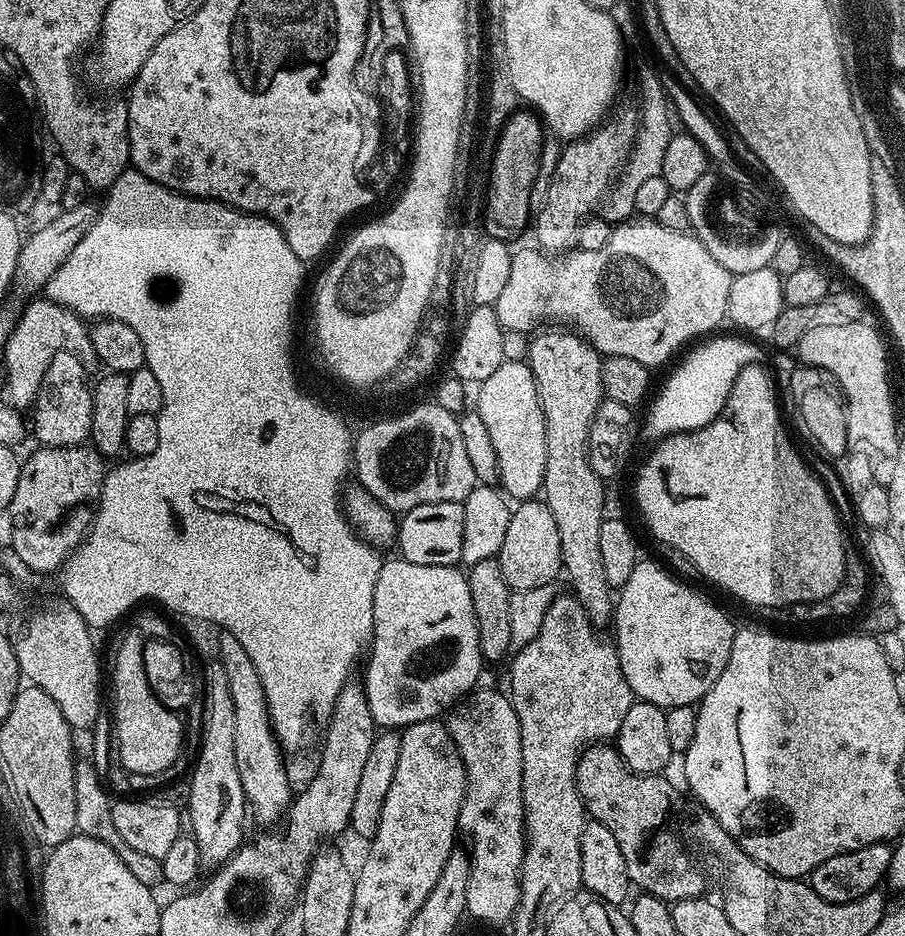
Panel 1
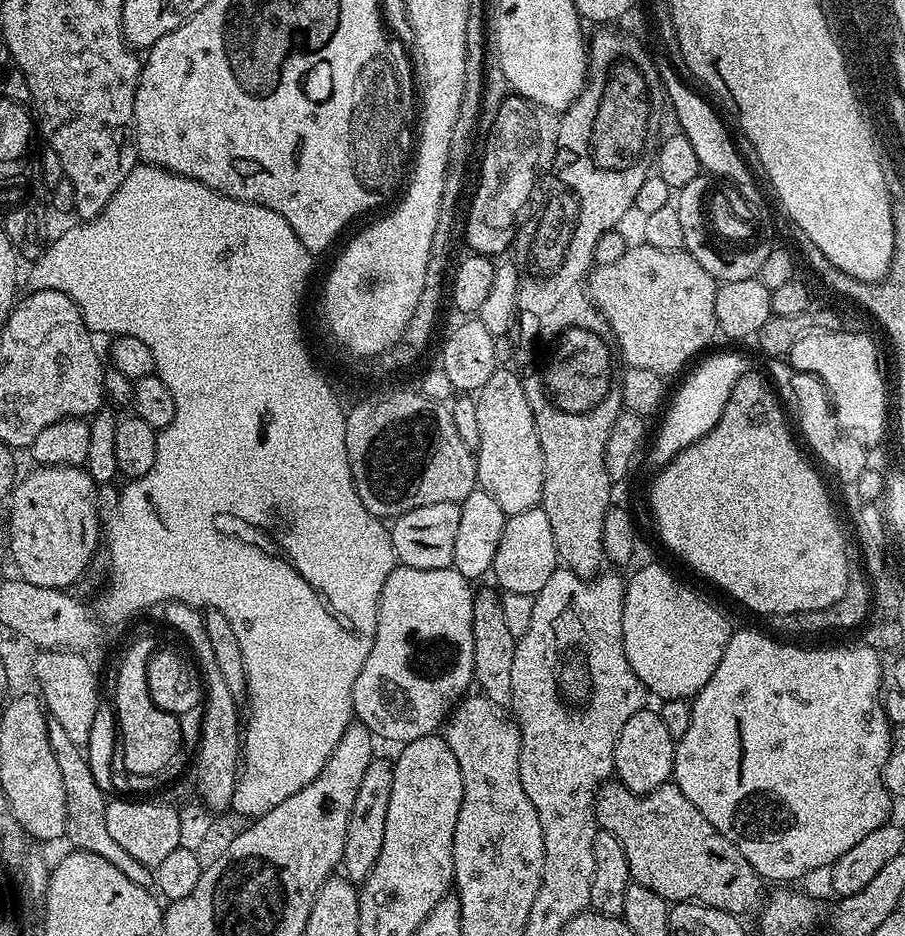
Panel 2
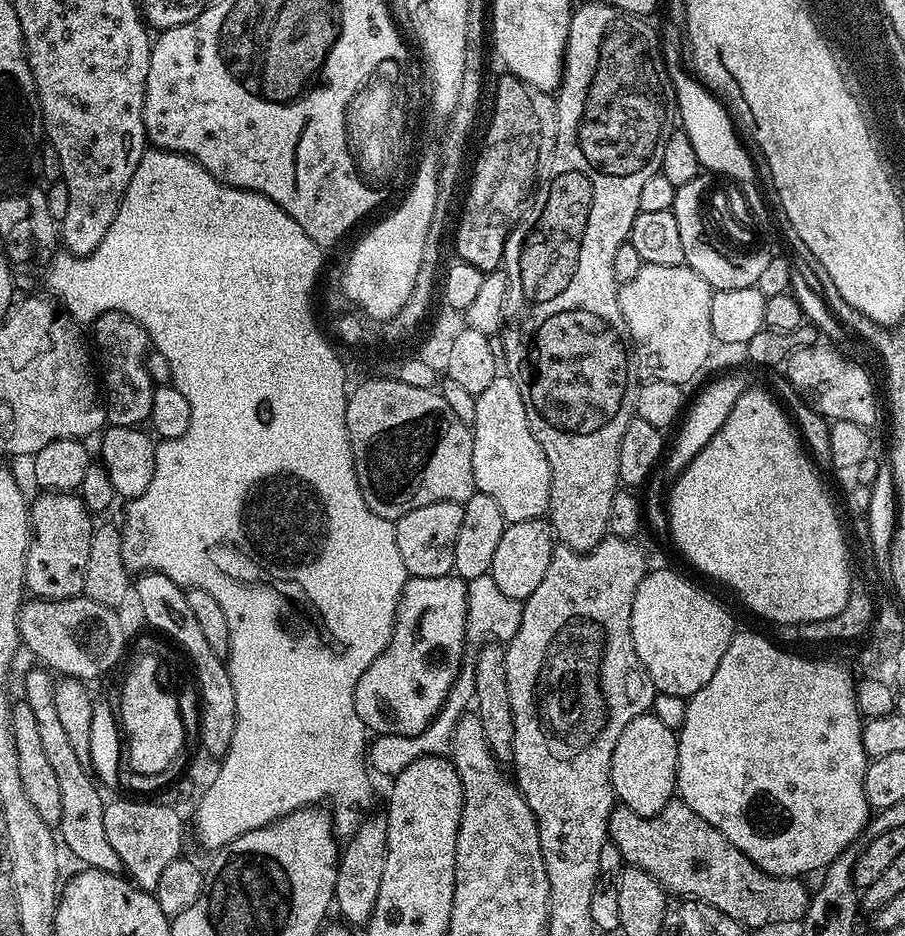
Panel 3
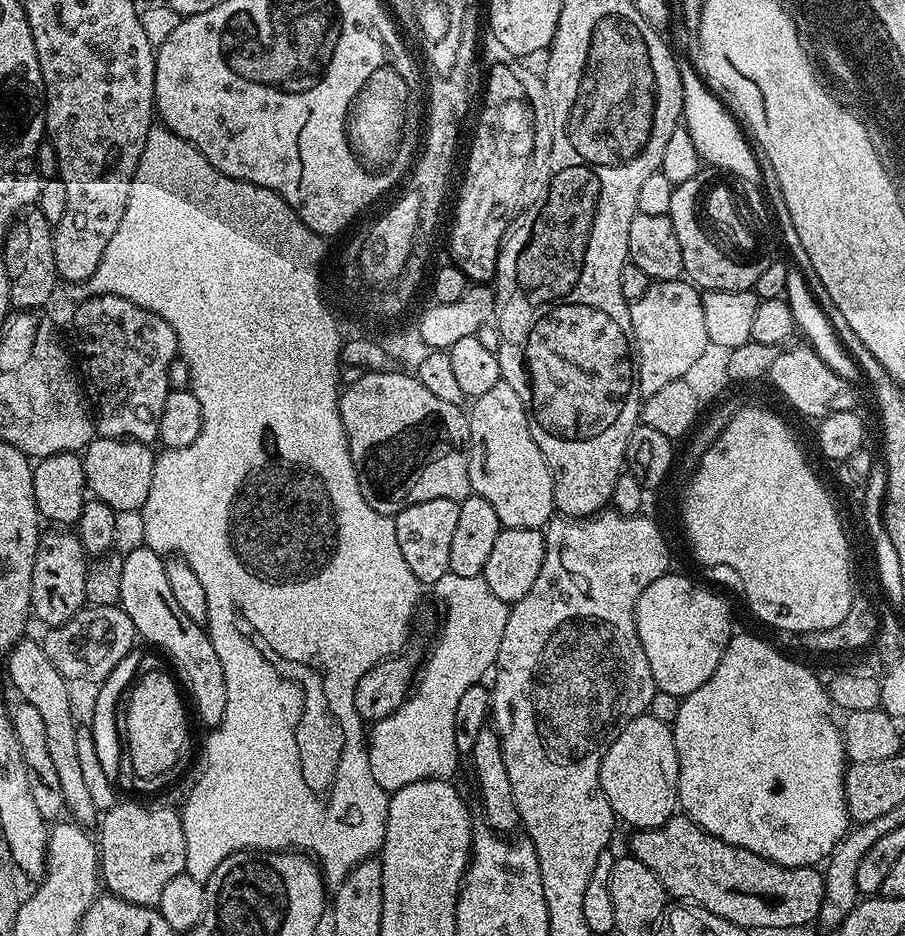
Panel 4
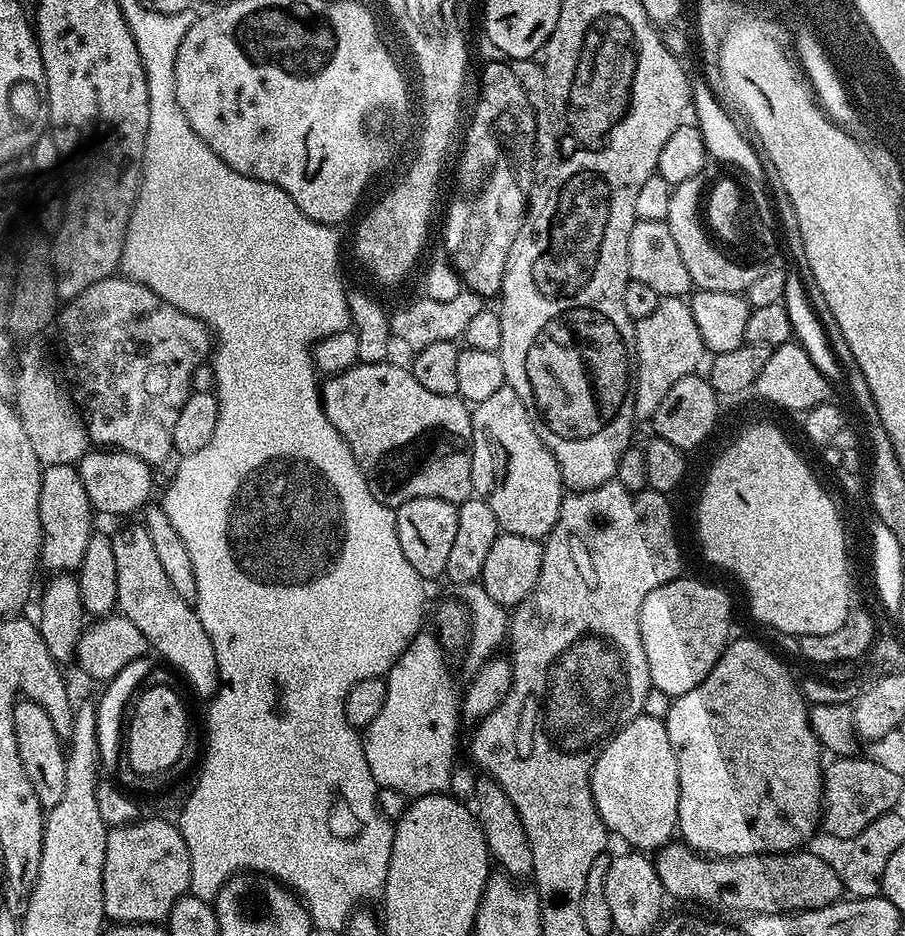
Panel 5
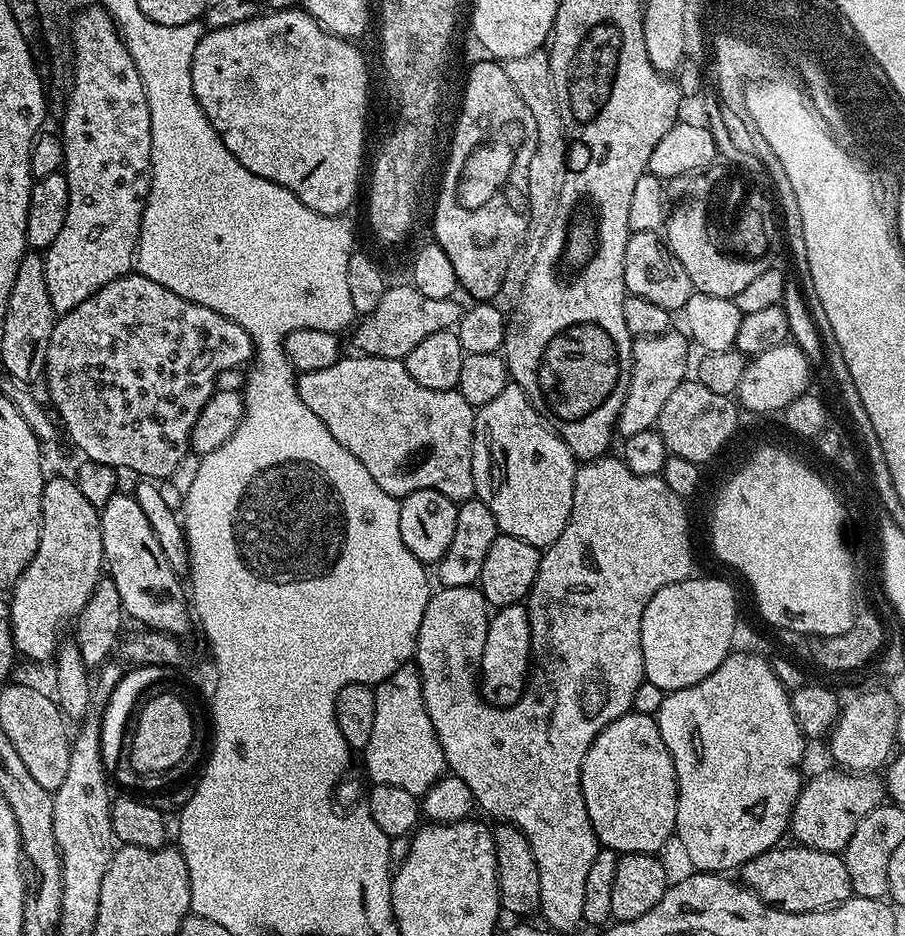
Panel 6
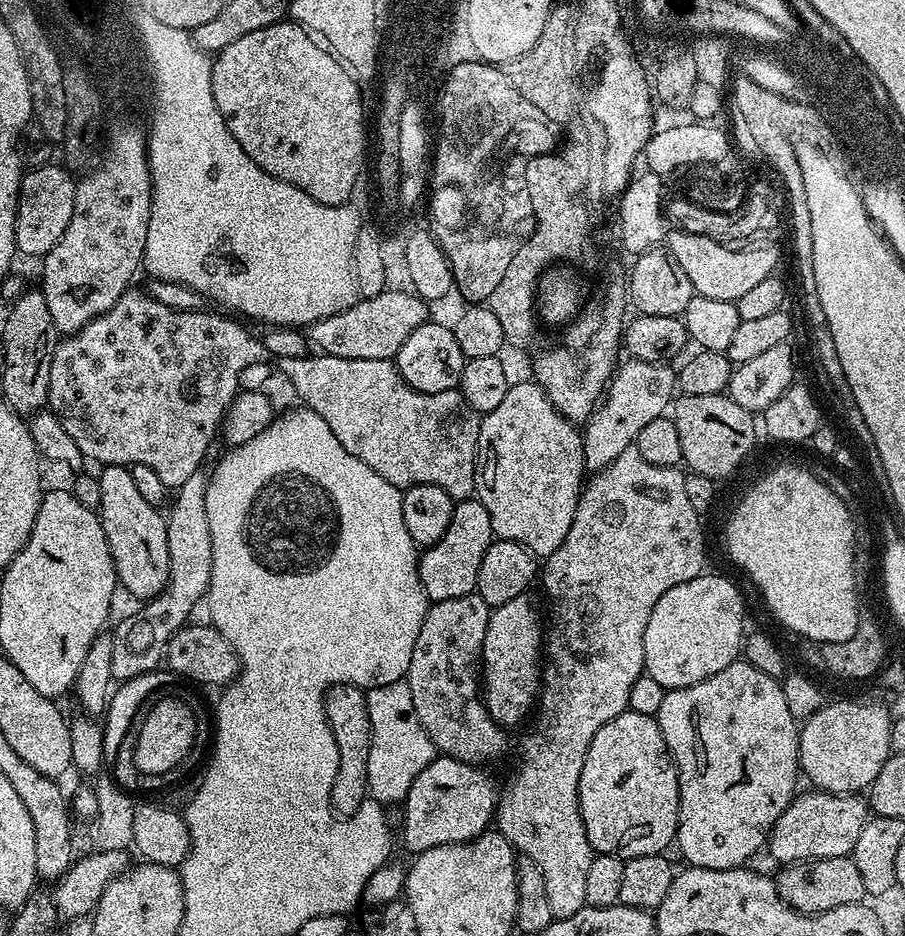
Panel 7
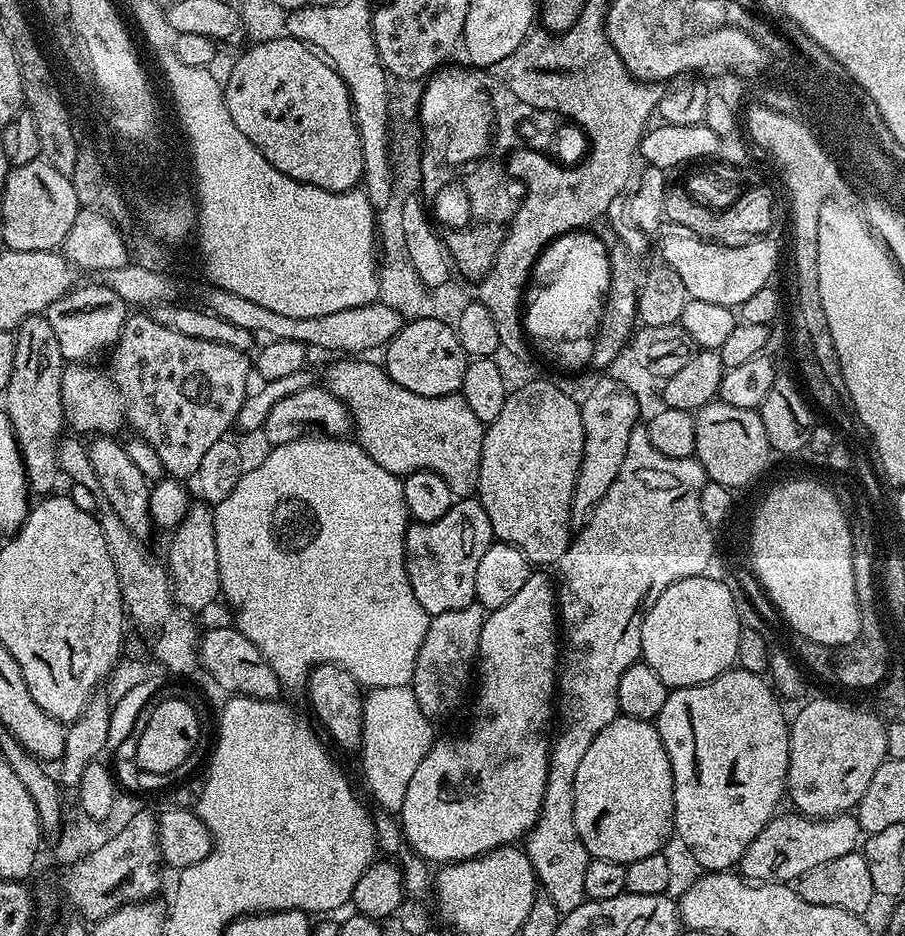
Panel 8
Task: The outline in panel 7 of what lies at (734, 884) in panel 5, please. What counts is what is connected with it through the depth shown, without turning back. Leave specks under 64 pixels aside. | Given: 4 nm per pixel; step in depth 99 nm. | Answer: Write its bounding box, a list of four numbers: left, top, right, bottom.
[774,856,866,914]

